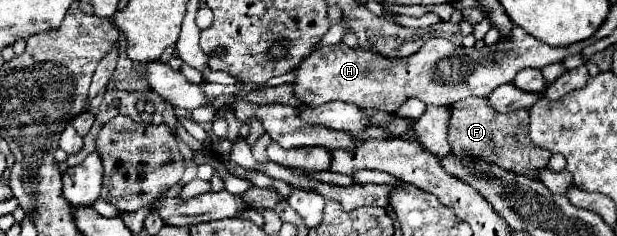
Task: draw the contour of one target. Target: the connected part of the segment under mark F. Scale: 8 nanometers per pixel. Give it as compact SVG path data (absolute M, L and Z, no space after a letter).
M465 99L449 105L449 145L457 155L475 155L485 157L491 163L497 163L503 169L517 171L521 175L535 177L535 169L549 163L551 151L537 147L529 139L529 111L511 111L499 113L489 107L487 99Z

